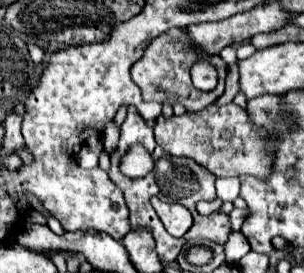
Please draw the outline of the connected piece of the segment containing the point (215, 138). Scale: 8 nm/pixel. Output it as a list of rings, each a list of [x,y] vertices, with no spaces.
[[[233,102],[227,106],[211,104],[201,112],[187,112],[183,116],[159,114],[153,130],[157,144],[165,152],[173,156],[193,158],[215,176],[251,174],[255,178],[267,178],[271,172],[271,152],[263,148],[265,134],[261,134],[261,130],[257,130],[255,124],[249,120],[247,112]]]

